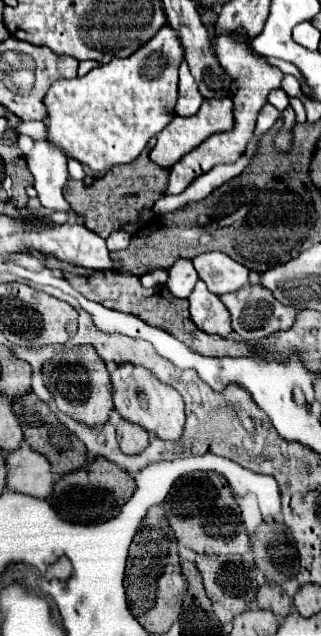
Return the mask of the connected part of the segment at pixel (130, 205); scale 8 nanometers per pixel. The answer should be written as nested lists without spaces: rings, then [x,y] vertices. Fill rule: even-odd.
[[[145,149],[131,163],[131,167],[127,167],[127,165],[125,167],[113,167],[101,179],[89,179],[89,177],[87,177],[87,181],[69,179],[63,195],[65,195],[67,203],[71,205],[71,209],[85,217],[85,225],[89,229],[101,233],[101,237],[107,239],[111,231],[121,229],[125,223],[139,221],[141,211],[145,207],[151,207],[161,197],[167,183],[169,183],[169,169],[163,169],[157,163],[153,163],[149,159],[149,149]]]

